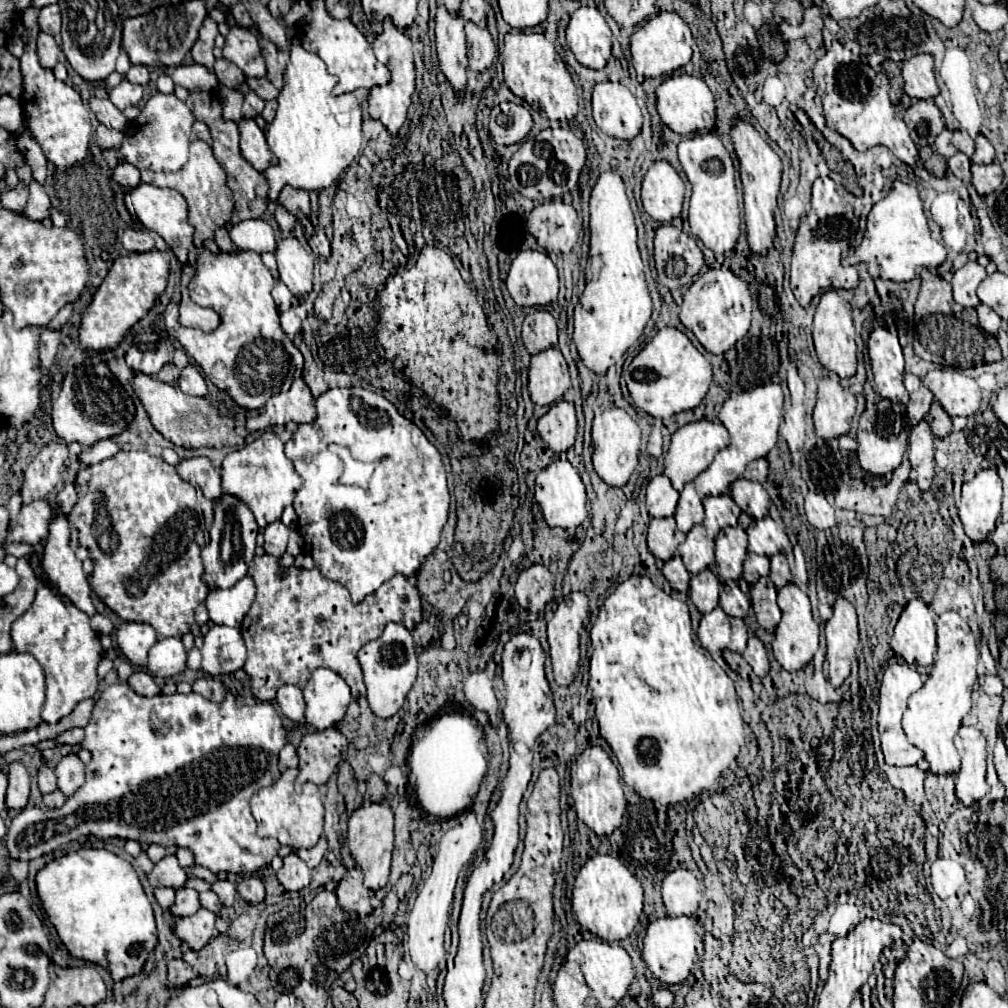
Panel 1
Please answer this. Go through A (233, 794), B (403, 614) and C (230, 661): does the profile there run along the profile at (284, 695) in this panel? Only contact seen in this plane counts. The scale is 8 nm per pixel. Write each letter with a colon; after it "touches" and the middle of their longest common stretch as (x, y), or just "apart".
A: touches (279, 710)
B: touches (286, 684)
C: apart

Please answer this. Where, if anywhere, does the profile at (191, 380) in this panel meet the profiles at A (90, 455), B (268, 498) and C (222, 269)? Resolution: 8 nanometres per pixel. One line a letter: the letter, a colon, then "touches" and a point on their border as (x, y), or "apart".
A: apart
B: apart
C: touches (201, 371)

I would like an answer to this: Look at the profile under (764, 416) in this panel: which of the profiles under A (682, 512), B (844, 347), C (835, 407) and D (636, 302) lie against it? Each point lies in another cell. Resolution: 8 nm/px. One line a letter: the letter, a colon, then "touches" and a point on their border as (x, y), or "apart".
A: touches (696, 490)
B: apart
C: apart
D: apart

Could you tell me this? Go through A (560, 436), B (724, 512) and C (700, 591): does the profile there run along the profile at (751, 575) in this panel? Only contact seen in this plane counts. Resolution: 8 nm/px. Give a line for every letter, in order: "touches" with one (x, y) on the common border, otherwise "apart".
A: apart
B: apart
C: apart

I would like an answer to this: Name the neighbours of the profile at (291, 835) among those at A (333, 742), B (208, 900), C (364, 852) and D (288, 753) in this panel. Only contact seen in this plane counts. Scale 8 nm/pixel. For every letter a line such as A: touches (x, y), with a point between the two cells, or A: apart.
A: touches (304, 782)
B: apart
C: apart
D: touches (289, 768)

